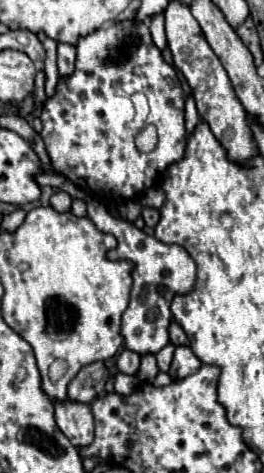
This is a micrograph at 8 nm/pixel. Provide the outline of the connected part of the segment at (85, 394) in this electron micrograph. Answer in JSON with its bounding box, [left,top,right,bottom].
[68,361,108,405]

